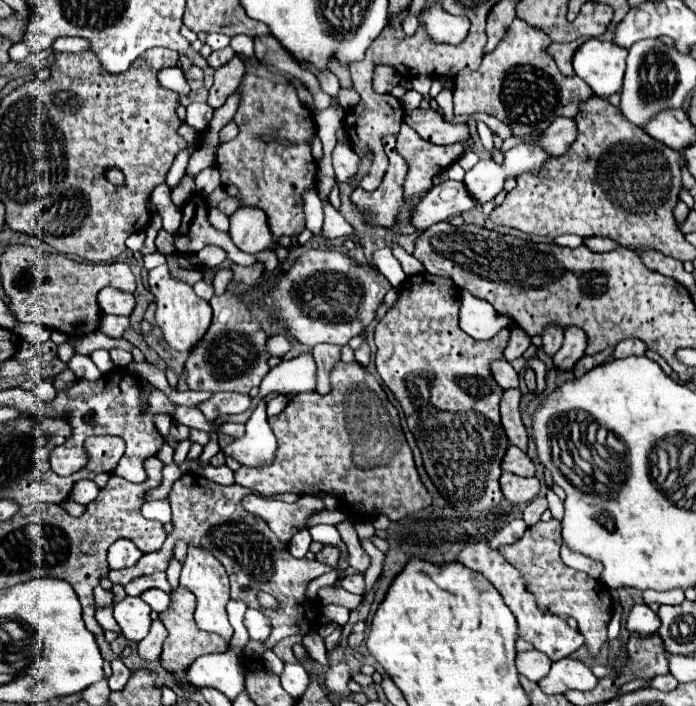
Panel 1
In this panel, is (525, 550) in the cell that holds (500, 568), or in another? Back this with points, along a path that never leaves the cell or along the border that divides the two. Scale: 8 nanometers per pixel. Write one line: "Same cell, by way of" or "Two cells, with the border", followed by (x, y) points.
Two cells, with the border (498, 550), (505, 557), (505, 560), (523, 575), (523, 578), (526, 580), (527, 590), (530, 590), (535, 595), (539, 608), (560, 616)

